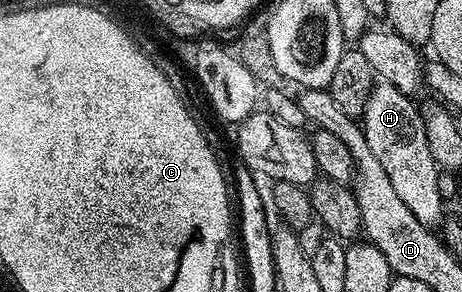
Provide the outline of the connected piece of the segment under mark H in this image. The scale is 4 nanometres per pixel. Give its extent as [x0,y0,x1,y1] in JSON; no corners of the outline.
[361,82,445,229]

